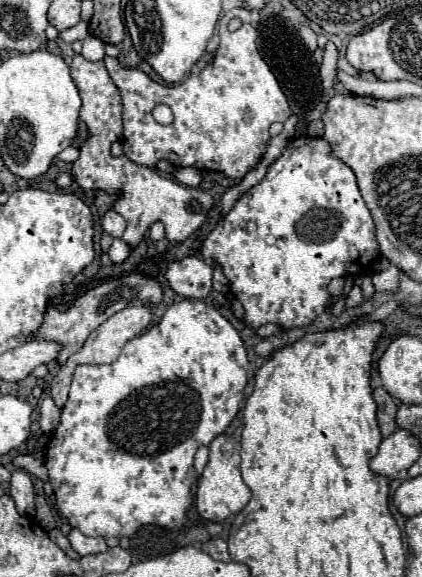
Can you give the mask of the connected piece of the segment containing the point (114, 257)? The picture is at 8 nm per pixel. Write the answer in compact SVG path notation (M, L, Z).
M116 238L116 240L112 242L110 250L108 250L110 260L116 262L116 264L122 264L122 262L128 258L128 254L130 254L130 248L128 248L128 244L126 244L124 240L120 240L120 238Z

